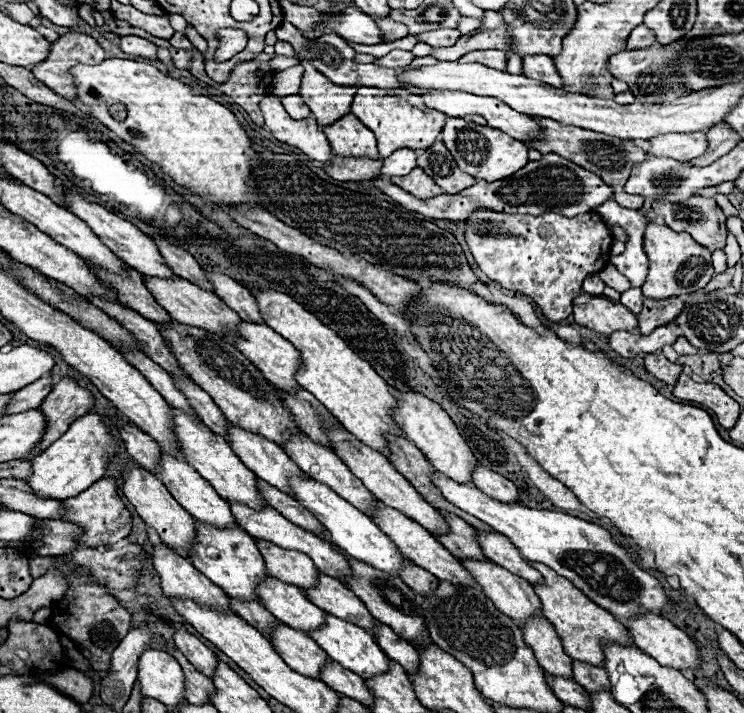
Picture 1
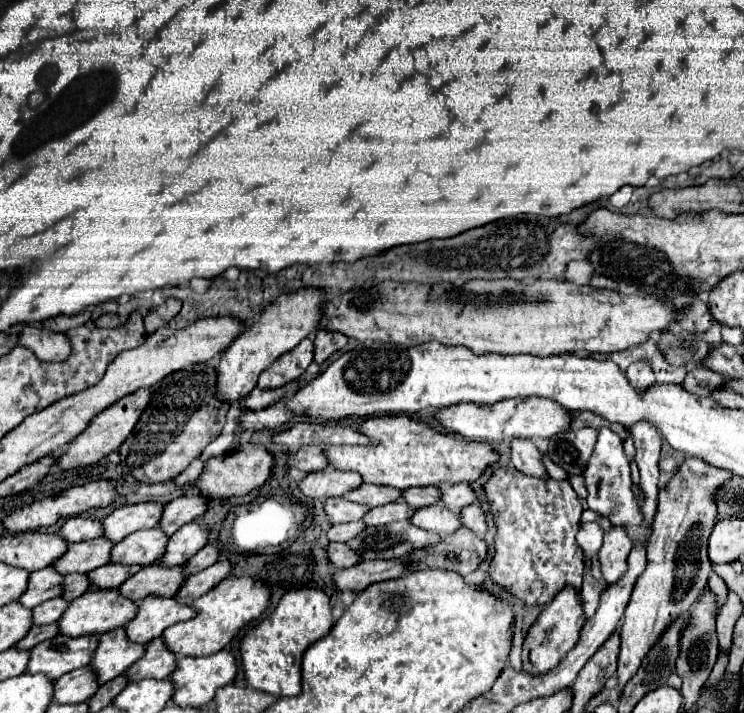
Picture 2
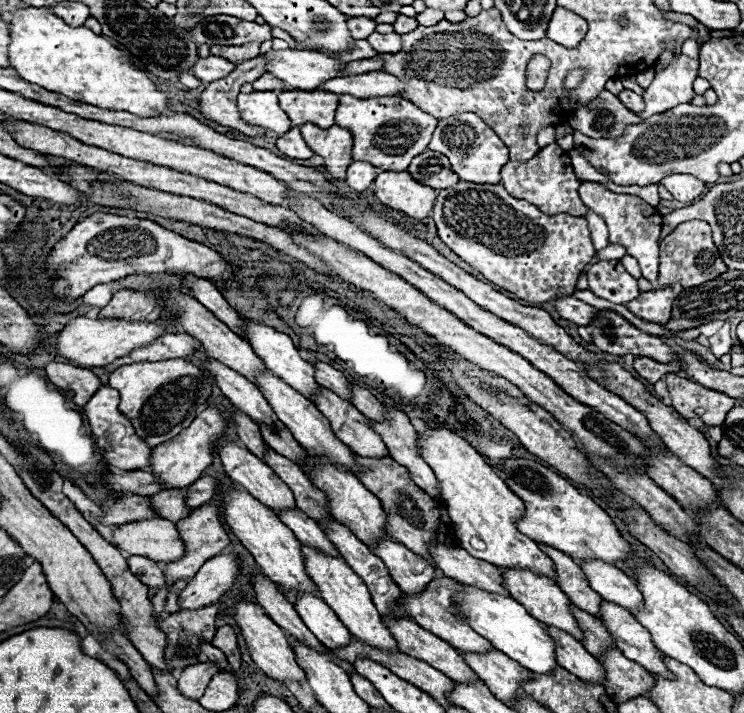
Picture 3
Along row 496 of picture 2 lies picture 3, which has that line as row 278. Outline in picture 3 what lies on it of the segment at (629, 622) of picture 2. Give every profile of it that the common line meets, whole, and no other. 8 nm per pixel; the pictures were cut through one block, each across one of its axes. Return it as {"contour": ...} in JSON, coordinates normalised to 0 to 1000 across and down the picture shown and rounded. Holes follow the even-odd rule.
{"contour":[[[930,309],[919,311],[911,320],[906,320],[903,328],[898,328],[887,339],[887,390],[884,396],[890,401],[906,401],[917,398],[919,404],[946,398],[968,384],[973,384],[978,376],[968,362],[968,353],[962,351],[957,339],[957,325],[954,317],[944,309]]]}

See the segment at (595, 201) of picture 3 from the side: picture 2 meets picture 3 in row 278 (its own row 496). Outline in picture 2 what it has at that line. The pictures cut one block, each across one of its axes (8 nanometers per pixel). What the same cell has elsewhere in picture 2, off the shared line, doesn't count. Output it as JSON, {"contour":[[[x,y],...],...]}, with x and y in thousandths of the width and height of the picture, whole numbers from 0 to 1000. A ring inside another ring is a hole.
{"contour":[[[855,592],[847,603],[852,626],[855,626],[855,651],[860,656],[860,682],[868,693],[868,701],[863,707],[866,729],[874,735],[882,721],[884,710],[884,645],[887,645],[887,626],[890,614],[884,603],[874,592]]]}

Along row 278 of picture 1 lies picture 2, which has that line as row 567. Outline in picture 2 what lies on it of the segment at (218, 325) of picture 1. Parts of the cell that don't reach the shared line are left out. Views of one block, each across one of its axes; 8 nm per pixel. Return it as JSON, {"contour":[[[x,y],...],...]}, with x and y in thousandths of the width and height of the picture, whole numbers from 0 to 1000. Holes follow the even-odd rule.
{"contour":[[[204,791],[204,794],[194,794],[188,802],[175,808],[159,827],[164,836],[185,844],[202,833],[234,836],[247,816],[250,816],[250,808],[247,808],[247,799],[242,799],[242,794],[220,797],[220,794]]]}

